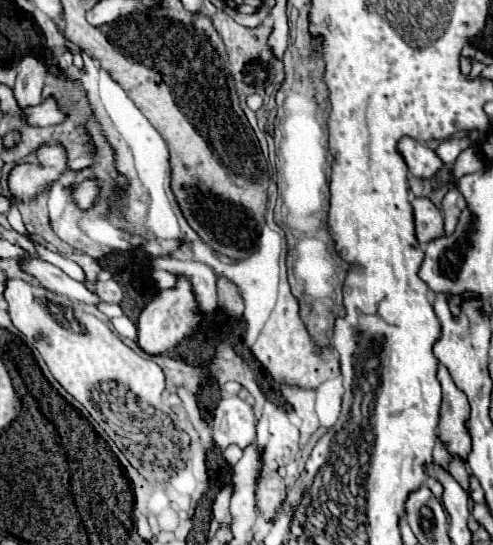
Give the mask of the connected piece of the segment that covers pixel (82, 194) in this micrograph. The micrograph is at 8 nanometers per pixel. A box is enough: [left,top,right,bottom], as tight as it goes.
[74,180,98,206]

